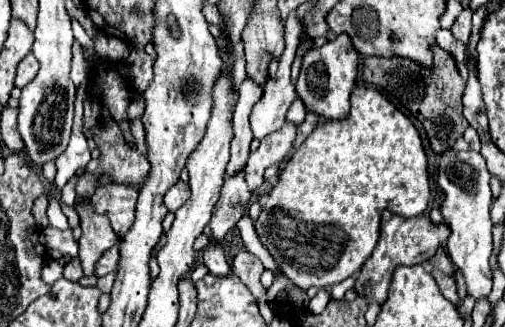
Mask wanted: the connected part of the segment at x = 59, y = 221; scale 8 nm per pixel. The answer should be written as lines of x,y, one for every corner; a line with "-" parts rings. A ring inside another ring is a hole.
52,181
50,183
50,203
48,203
48,221
52,227
56,229
68,229
68,219
66,215
62,213
62,207
60,207
60,201
58,201
58,191
56,191
56,183

